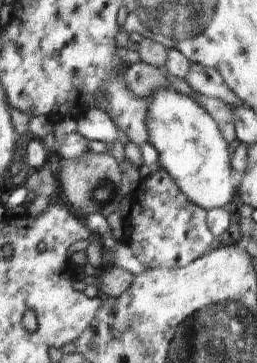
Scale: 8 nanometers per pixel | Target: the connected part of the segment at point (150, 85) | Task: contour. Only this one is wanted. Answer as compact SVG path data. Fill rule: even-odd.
M142 61L131 64L124 73L124 78L128 90L136 97L145 99L152 94L153 90L171 87L158 67L150 66Z

